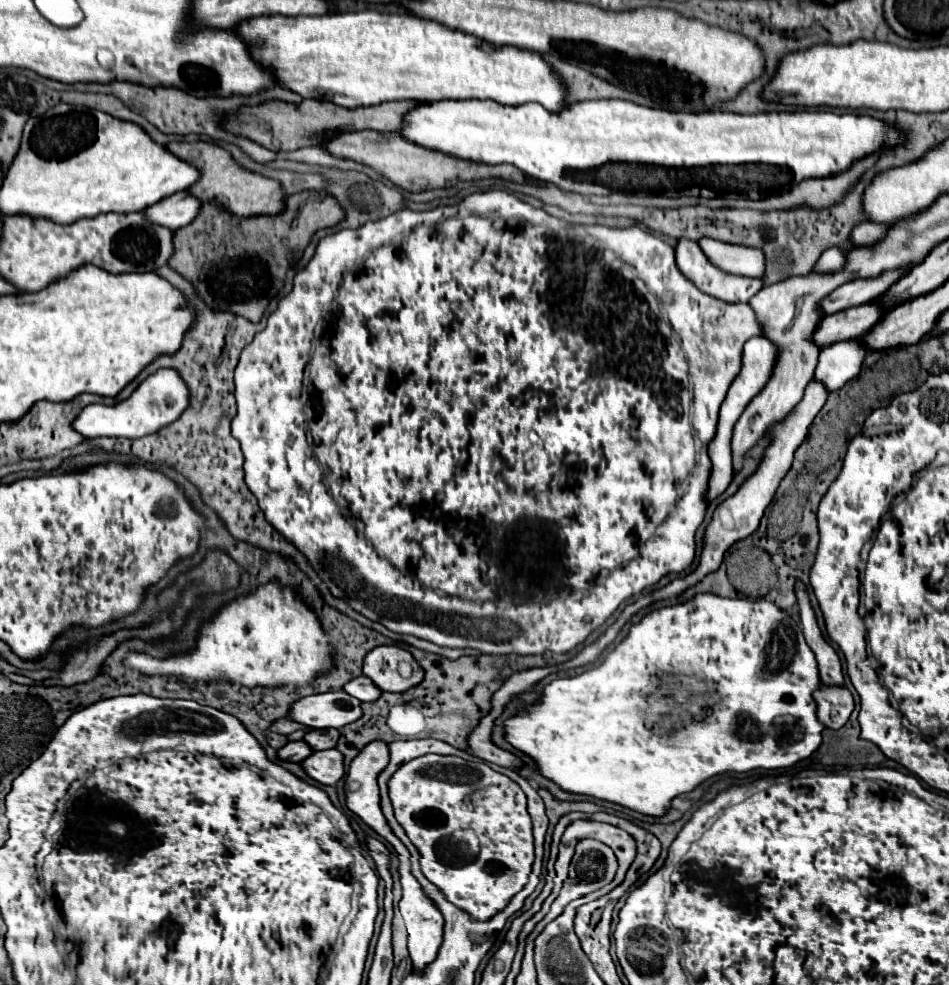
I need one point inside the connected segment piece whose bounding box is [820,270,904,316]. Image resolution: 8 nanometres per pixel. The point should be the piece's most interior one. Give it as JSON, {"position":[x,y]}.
{"position":[857,292]}

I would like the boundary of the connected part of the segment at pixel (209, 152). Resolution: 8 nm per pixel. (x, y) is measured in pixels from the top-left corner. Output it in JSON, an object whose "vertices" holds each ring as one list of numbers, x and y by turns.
{"vertices":[[170,142,166,146,172,154,176,154,178,158,194,164,202,176,200,180,188,190,190,194,194,194,196,198,200,198,202,202,212,202,214,194,216,194,216,202,222,204,224,208,228,208,230,212,234,212,236,216,256,216,256,214,276,214,276,212,284,212,284,200,288,198,282,190,282,184,274,178,266,178,262,174,250,172,246,168,242,168,228,150,214,146,210,142]]}

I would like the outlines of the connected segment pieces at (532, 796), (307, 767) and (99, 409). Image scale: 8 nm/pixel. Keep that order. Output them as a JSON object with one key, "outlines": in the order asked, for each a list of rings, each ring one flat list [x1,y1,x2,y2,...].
{"outlines":[[[492,766,494,770,498,770,498,772,502,772,502,774,508,774,514,782,518,782,518,786,524,790,524,794,526,794,526,798,528,798,528,813,531,816,532,826,533,826,533,838,536,840,536,844,540,844,542,842,542,816,544,816,544,802,542,802,542,798,538,796,538,792,522,778,522,776,518,776,516,772,512,772,512,770,508,770,508,768,498,768,498,766]],[[336,748,320,750,320,752,312,752,308,758,304,758,302,768,318,784,334,786,344,776,342,760,344,758]],[[164,368,152,376,148,376,128,400,104,406,104,404,90,404,86,406,80,416,72,422,72,428,80,432,84,438,98,438,98,436,110,436,110,438,140,438,152,432,158,432,160,428,172,424,188,406,188,388,180,374,172,368]]]}

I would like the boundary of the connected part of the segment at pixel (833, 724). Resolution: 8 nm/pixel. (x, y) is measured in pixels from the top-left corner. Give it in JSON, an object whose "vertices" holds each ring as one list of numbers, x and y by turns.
{"vertices":[[822,686,814,698,818,702,818,720,828,728,842,728,854,710,852,694,846,688]]}

